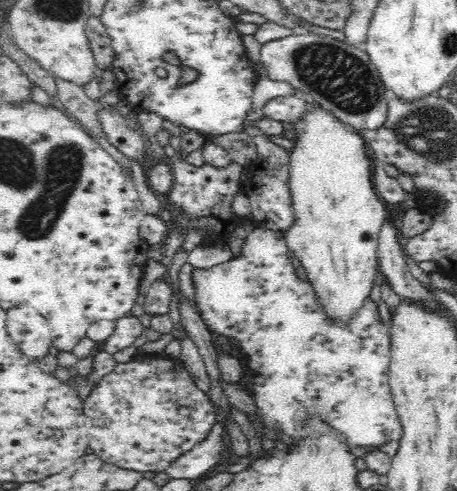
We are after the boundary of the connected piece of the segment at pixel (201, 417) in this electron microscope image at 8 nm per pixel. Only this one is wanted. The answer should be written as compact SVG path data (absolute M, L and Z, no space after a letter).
M156 356L153 358L142 358L142 360L131 360L129 362L116 363L110 373L106 373L96 385L92 386L89 392L89 396L83 400L83 410L86 419L88 419L87 435L89 440L89 450L95 456L98 456L104 462L119 466L120 468L126 468L138 473L144 473L150 471L156 473L158 471L166 472L166 467L176 458L180 458L184 452L192 450L196 444L204 442L206 436L210 433L210 430L214 427L216 422L216 410L215 406L209 402L206 392L200 390L194 380L190 377L186 368L182 365L182 361L178 359L166 359L162 356Z

